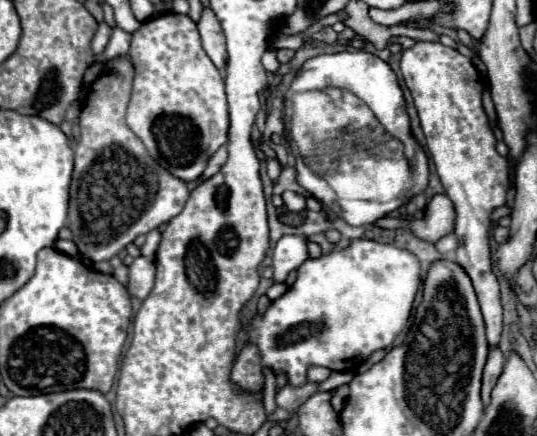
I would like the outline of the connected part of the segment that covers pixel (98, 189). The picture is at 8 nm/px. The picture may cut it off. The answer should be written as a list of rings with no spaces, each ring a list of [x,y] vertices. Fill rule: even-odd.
[[[110,60],[106,64],[106,72],[92,84],[90,96],[84,104],[80,118],[82,136],[76,146],[76,172],[72,174],[72,184],[70,184],[70,210],[66,226],[72,232],[72,242],[76,244],[78,252],[92,262],[102,262],[118,256],[136,236],[148,234],[150,230],[178,216],[188,200],[186,182],[174,178],[170,172],[160,168],[150,158],[138,136],[134,136],[126,126],[124,114],[130,100],[132,78],[134,78],[134,68],[128,60],[118,60],[118,62]]]

